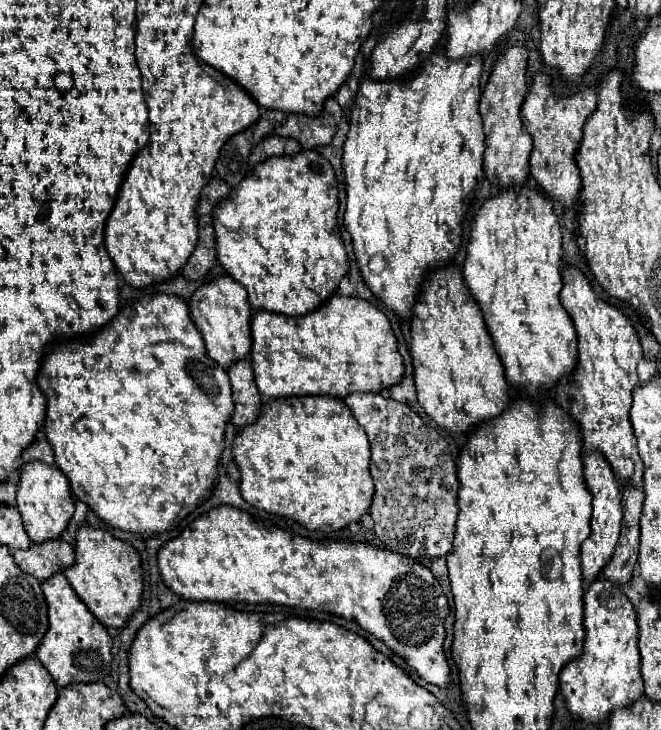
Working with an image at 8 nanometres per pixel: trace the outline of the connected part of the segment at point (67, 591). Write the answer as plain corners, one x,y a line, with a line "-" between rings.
63,572
53,574
47,582
41,584
47,610
49,610
49,628
41,638
35,656
49,670
59,688
73,682
101,682
109,676
111,666
111,636
107,628
87,610
81,598
71,590

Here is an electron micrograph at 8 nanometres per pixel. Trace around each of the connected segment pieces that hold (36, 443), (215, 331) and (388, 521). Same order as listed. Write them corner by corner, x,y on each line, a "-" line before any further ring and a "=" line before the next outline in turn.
37,438
37,440
33,440
33,444
29,444
29,446
23,450
21,458
23,458
23,462
41,460
41,462
53,466
53,448
49,446
49,442
47,442
45,438
=
221,274
211,282
199,286
191,300
191,318
197,330
203,334
207,354
223,368
229,368
235,360
243,360
249,356
251,350
251,304
247,302
247,290
239,286
229,274
=
353,392
343,402
351,408
355,420
365,428
371,444
371,478
375,482
375,494
369,514
375,522
375,536
391,550
397,550
411,558
435,558
449,554
455,536
457,522
457,462
451,456
449,444
435,428
427,428
425,422
401,402
383,398
371,392

